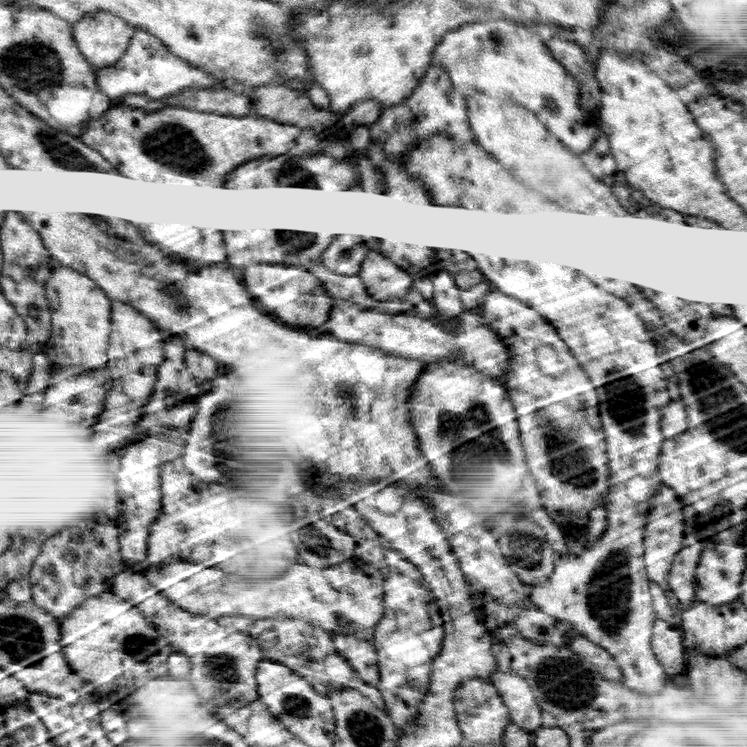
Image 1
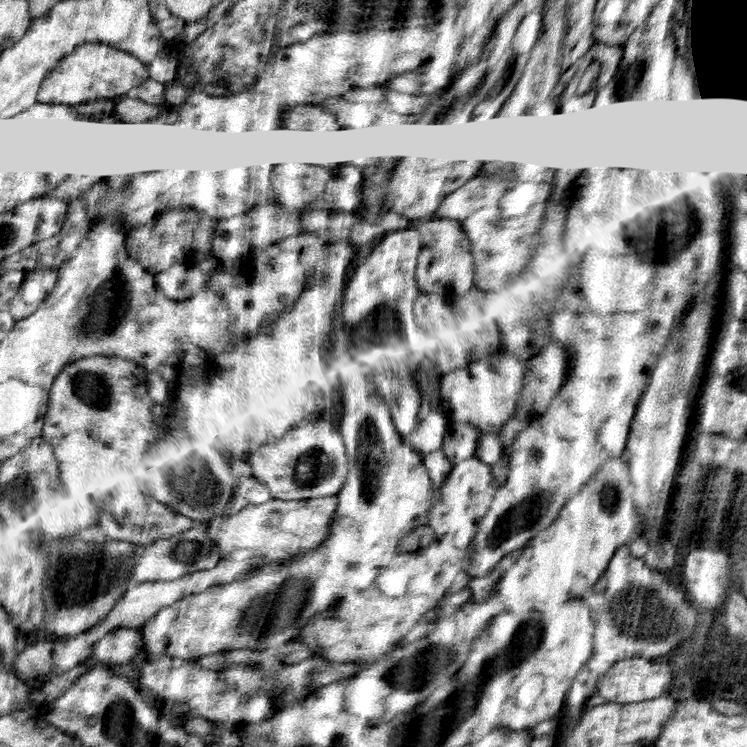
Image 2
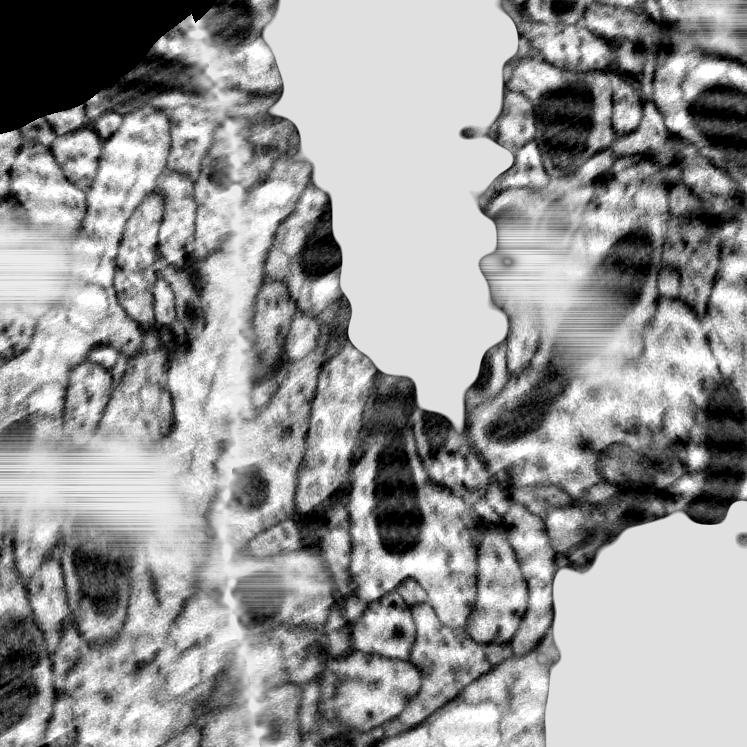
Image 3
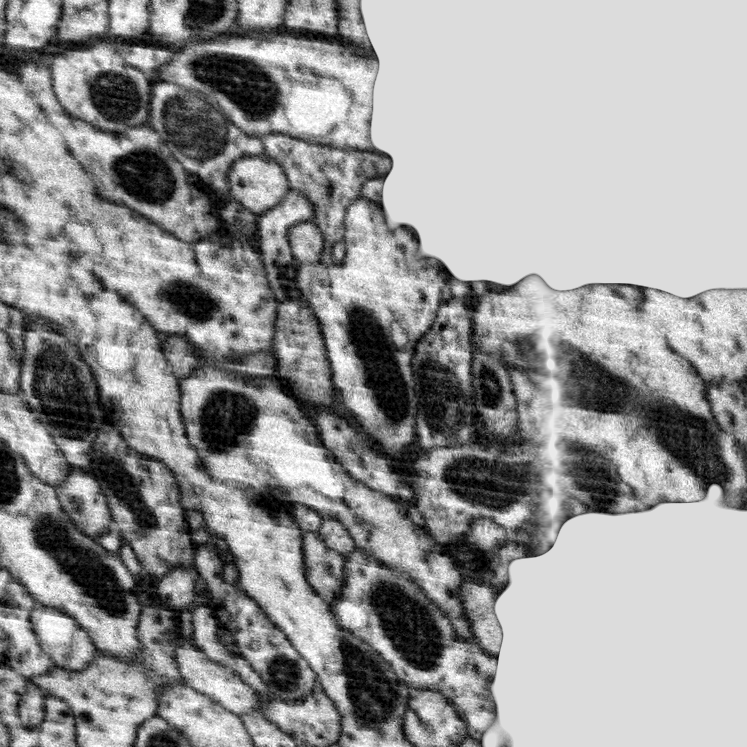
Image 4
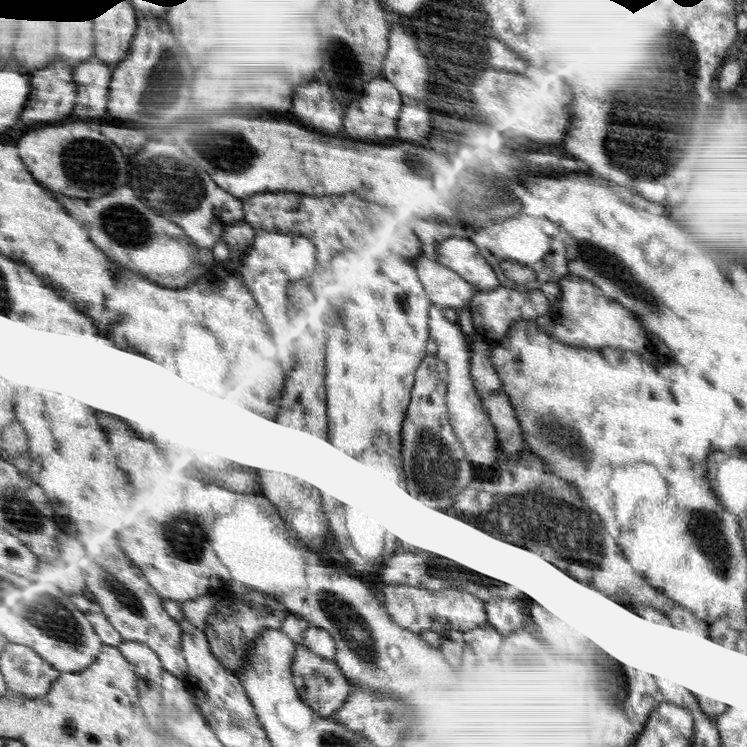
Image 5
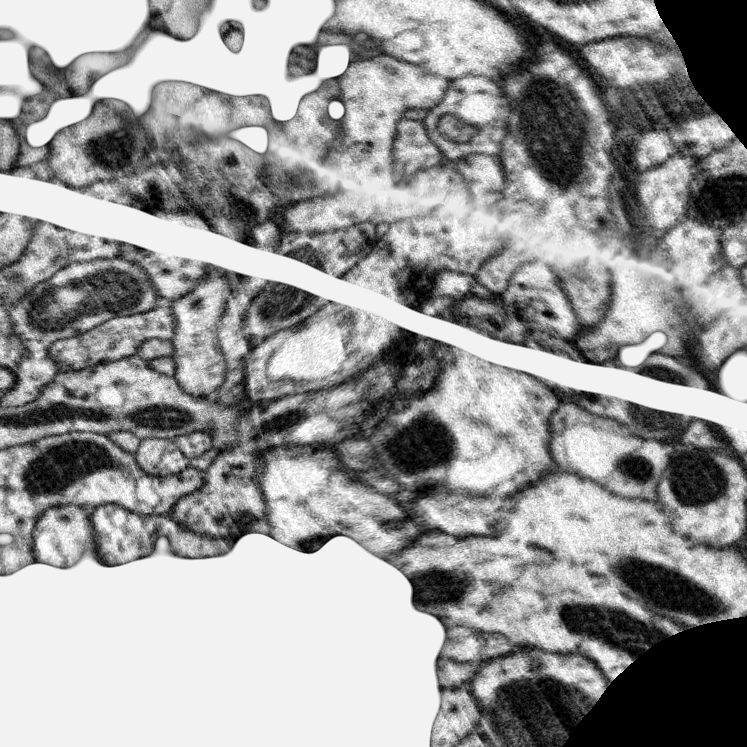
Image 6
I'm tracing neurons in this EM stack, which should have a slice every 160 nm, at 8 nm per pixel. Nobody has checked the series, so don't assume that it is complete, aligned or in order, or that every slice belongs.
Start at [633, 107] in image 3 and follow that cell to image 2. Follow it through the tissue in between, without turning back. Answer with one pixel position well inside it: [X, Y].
[116, 647]

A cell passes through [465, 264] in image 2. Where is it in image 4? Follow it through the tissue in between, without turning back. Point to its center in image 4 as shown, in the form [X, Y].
[307, 243]

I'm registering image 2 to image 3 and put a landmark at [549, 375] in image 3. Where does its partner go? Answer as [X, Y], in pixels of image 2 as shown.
[346, 532]

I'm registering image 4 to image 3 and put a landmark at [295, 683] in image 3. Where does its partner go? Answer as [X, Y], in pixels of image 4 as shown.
[185, 210]

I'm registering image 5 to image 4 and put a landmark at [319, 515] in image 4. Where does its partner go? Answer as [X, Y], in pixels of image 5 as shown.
[298, 619]

